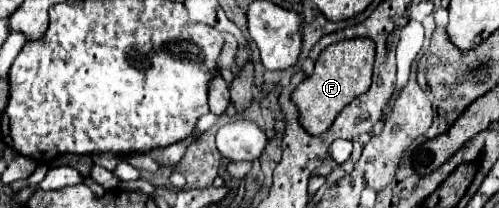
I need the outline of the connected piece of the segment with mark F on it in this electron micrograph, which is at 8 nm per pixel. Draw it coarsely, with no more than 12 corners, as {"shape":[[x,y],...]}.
{"shape":[[374,42],[328,46],[290,96],[300,126],[326,132],[370,88]]}

